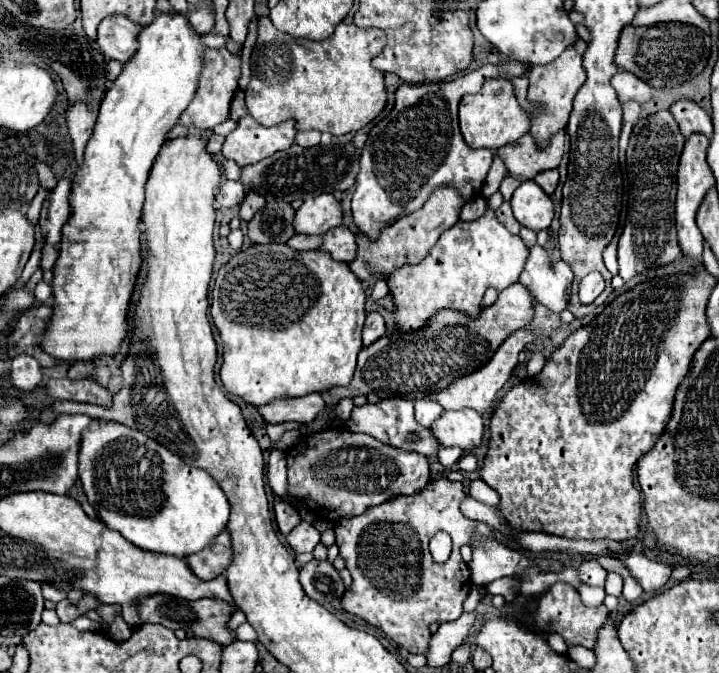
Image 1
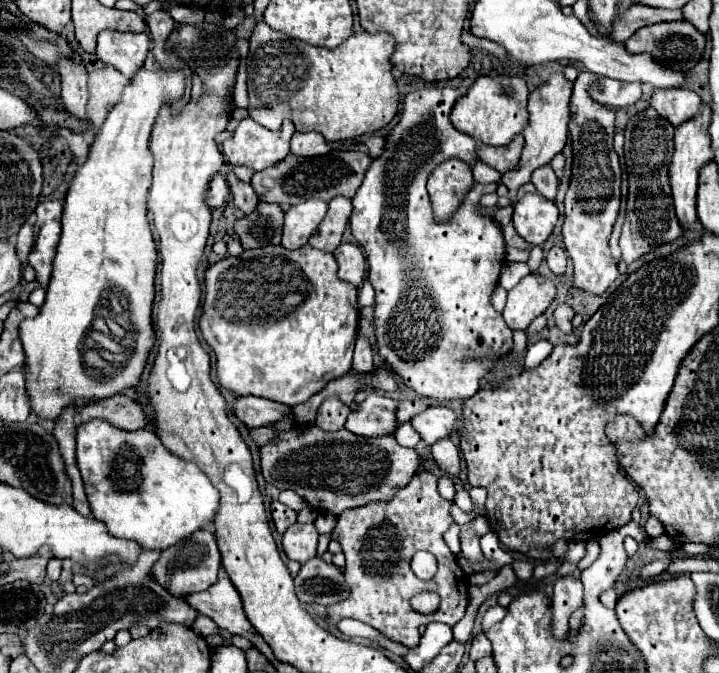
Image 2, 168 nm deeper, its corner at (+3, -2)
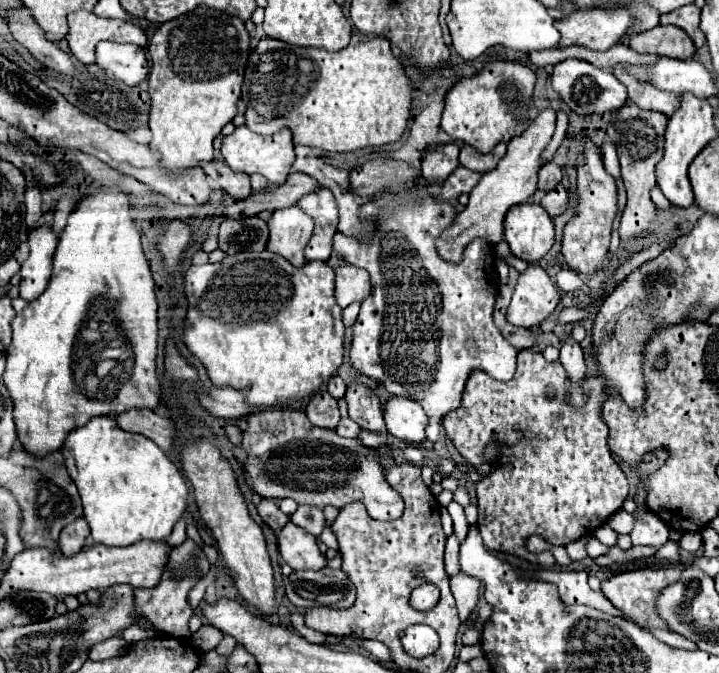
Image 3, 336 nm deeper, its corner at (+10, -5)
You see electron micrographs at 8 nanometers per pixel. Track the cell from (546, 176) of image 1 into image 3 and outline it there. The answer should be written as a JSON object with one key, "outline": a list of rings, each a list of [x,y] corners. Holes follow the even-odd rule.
{"outline":[[[546,162],[538,172],[538,190],[554,190],[556,184],[562,180],[562,168],[554,162]]]}

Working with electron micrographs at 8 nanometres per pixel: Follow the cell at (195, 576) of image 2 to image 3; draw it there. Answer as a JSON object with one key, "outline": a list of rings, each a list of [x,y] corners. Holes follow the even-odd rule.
{"outline":[[[186,538],[180,546],[174,546],[168,552],[168,560],[166,560],[166,566],[162,570],[162,578],[160,578],[158,586],[138,588],[134,592],[136,614],[140,618],[148,618],[158,632],[170,634],[170,636],[180,638],[180,640],[190,638],[192,632],[188,628],[188,620],[194,616],[194,610],[188,604],[188,592],[200,582],[200,578],[204,578],[208,574],[208,570],[210,570],[210,562],[208,562],[204,550],[192,538]]]}

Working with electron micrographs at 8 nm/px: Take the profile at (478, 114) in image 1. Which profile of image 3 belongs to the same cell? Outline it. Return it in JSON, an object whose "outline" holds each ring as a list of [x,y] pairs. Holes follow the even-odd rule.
{"outline":[[[492,62],[480,74],[462,78],[446,94],[446,108],[442,112],[442,130],[464,144],[474,146],[478,152],[490,152],[502,140],[510,140],[520,134],[528,122],[538,114],[532,102],[536,76],[534,72],[516,62]]]}

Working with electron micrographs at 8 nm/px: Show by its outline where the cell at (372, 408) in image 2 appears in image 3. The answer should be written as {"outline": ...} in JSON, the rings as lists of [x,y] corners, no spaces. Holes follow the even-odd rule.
{"outline":[[[342,418],[340,424],[336,426],[336,432],[344,438],[358,438],[358,434],[362,432],[362,428],[352,420],[352,418]]]}

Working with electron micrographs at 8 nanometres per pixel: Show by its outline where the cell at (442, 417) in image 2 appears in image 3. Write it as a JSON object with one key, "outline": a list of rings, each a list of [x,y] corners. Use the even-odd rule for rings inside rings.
{"outline":[[[390,398],[384,408],[384,420],[388,432],[400,440],[412,444],[422,444],[426,440],[424,430],[428,426],[428,416],[422,406],[410,398]]]}

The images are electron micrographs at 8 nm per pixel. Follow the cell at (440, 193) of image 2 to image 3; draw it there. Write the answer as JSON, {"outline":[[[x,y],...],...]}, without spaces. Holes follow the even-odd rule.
{"outline":[[[448,142],[442,148],[426,154],[422,158],[422,176],[430,186],[442,186],[446,178],[458,168],[458,144]]]}

